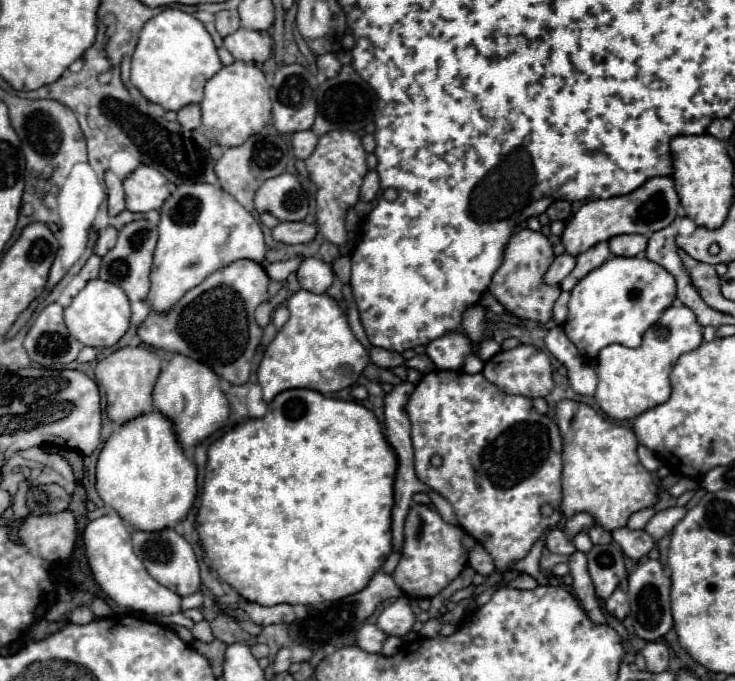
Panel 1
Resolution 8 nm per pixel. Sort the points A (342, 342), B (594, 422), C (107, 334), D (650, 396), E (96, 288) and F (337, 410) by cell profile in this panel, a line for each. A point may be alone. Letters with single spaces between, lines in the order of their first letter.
A
B
C E
D
F

